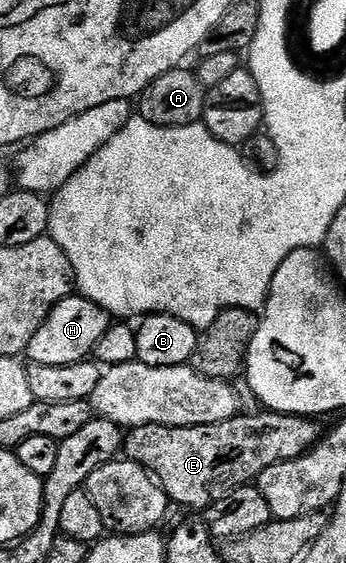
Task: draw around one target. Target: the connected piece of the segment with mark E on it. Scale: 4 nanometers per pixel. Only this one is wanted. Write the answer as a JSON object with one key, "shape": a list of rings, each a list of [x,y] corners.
{"shape":[[[277,411],[240,413],[229,421],[196,427],[170,427],[169,425],[141,425],[130,428],[123,441],[122,454],[132,463],[151,472],[165,489],[168,500],[179,503],[184,509],[218,504],[239,487],[254,484],[265,469],[274,463],[293,461],[315,447],[325,434],[320,420],[306,415],[281,415]]]}

